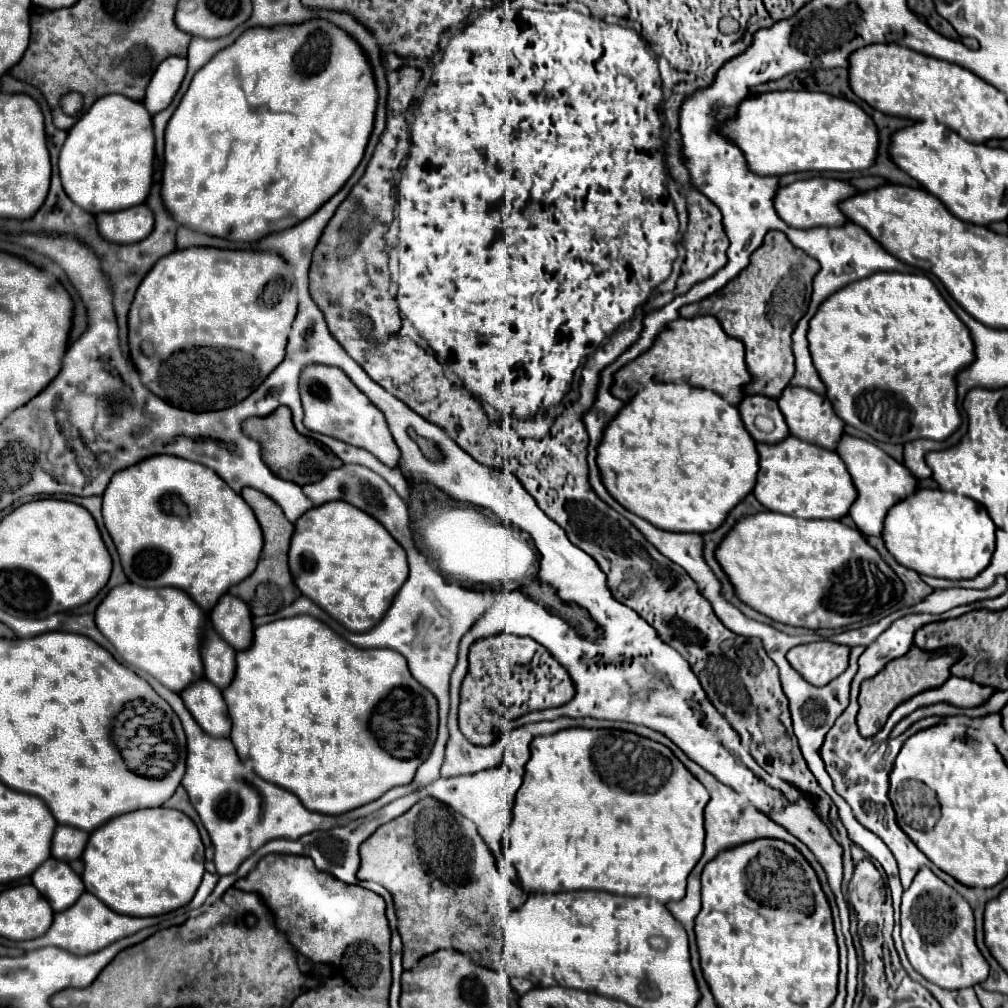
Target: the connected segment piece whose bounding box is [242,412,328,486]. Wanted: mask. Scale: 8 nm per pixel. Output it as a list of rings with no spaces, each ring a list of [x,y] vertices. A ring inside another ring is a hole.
[[[290,412],[286,416],[270,414],[266,418],[248,418],[242,424],[242,428],[250,438],[260,442],[262,458],[264,458],[264,462],[268,462],[268,468],[276,476],[290,480],[290,482],[296,482],[300,486],[306,486],[306,484],[312,484],[312,482],[318,482],[320,478],[324,478],[324,472],[328,470],[328,462],[326,462],[328,452],[318,442],[304,438],[304,436],[298,436],[298,432],[292,424]]]

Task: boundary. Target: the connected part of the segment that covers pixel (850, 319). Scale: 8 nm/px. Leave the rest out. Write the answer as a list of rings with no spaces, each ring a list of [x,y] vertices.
[[[876,272],[826,298],[808,326],[812,362],[826,384],[836,416],[878,442],[904,444],[916,438],[946,440],[960,426],[956,374],[974,362],[970,330],[950,310],[934,284],[922,274]]]

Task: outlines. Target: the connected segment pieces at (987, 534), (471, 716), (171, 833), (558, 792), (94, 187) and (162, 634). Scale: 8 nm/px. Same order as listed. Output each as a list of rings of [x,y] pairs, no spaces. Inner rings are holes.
[[[918,488],[916,494],[896,502],[884,520],[884,546],[902,564],[918,574],[962,580],[984,570],[994,552],[996,526],[984,506],[954,492]]]
[[[500,634],[494,638],[478,640],[470,648],[470,668],[460,690],[458,722],[460,732],[478,746],[493,743],[496,736],[501,734],[497,724],[502,723],[502,717],[510,717],[513,722],[508,722],[513,723],[514,728],[518,728],[520,726],[516,726],[516,720],[530,710],[562,706],[570,702],[574,696],[574,684],[570,676],[566,674],[564,666],[558,664],[550,654],[542,654],[540,664],[536,668],[526,668],[528,662],[520,664],[518,660],[520,640],[524,638]],[[500,642],[504,652],[502,656],[500,656]]]
[[[144,808],[112,818],[90,834],[82,854],[84,872],[82,882],[86,892],[96,894],[108,908],[128,916],[160,916],[188,904],[204,874],[204,844],[196,824],[180,810],[174,808]]]
[[[568,728],[558,730],[552,736],[536,736],[530,744],[530,760],[526,764],[524,784],[516,794],[514,804],[514,818],[508,826],[508,858],[518,870],[520,884],[526,892],[558,892],[558,890],[578,890],[578,888],[594,888],[606,890],[624,896],[646,896],[656,898],[660,902],[682,900],[686,894],[686,878],[690,870],[702,856],[704,850],[704,806],[710,800],[708,790],[704,784],[688,772],[688,768],[672,754],[670,748],[658,744],[650,738],[638,736],[634,732],[624,730],[590,730],[590,728]]]
[[[120,94],[96,100],[68,132],[58,166],[66,194],[90,214],[126,210],[144,202],[154,174],[154,126],[146,106]]]
[[[126,582],[108,592],[94,616],[98,630],[112,642],[128,666],[148,672],[172,692],[182,692],[188,684],[204,676],[200,642],[206,620],[200,606],[184,590],[174,586],[148,590]]]

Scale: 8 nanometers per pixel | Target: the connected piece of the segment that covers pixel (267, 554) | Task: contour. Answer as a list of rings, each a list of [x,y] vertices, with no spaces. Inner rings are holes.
[[[242,488],[242,498],[250,504],[250,508],[254,510],[260,526],[262,526],[262,532],[264,532],[264,548],[262,548],[262,556],[260,556],[260,562],[256,566],[256,570],[244,580],[240,582],[238,586],[232,586],[232,590],[228,590],[232,596],[238,596],[242,598],[246,604],[250,604],[256,596],[256,588],[260,584],[266,584],[266,582],[272,582],[276,584],[278,588],[292,588],[292,576],[290,576],[290,570],[288,570],[288,546],[290,546],[290,538],[294,534],[294,524],[290,524],[286,520],[286,516],[282,514],[280,506],[276,502],[272,502],[272,498],[268,498],[266,494],[254,490],[254,488]]]

